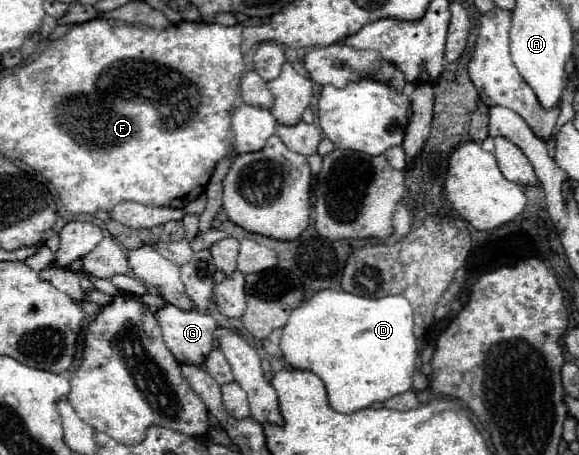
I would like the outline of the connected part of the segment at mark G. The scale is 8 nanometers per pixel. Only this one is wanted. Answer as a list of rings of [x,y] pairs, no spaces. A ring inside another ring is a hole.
[[[165,305],[153,311],[167,349],[181,363],[201,365],[205,355],[213,349],[213,331],[217,321],[209,313],[197,313],[195,309],[179,309],[175,305]]]

